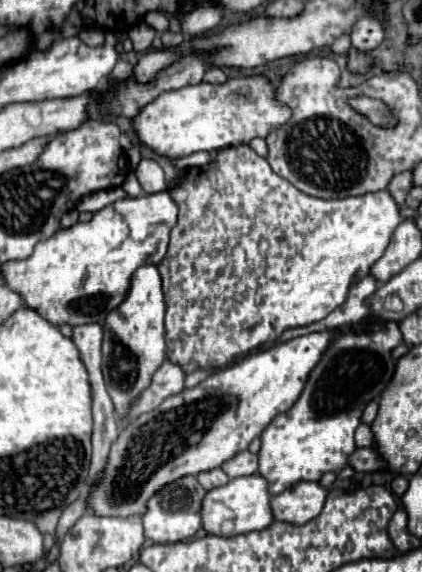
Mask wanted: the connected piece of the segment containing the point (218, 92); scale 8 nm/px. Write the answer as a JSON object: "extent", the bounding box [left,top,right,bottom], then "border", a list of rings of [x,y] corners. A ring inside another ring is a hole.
{"extent":[132,77,290,159],"border":[[[242,77],[242,79],[228,79],[224,85],[210,85],[198,83],[188,85],[182,89],[172,89],[160,93],[154,101],[140,107],[138,115],[132,117],[132,129],[136,139],[152,149],[156,155],[168,159],[180,159],[196,151],[216,151],[230,145],[250,143],[254,137],[266,137],[270,129],[282,127],[290,119],[290,109],[274,99],[274,87],[264,77]]]}

